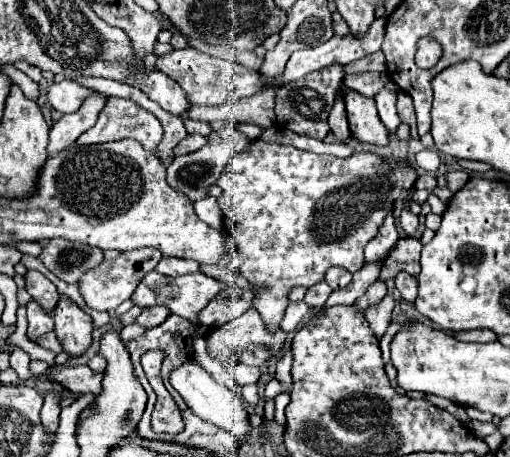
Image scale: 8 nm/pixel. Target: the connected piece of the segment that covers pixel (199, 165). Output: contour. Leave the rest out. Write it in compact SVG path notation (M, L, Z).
M227 121L227 125L225 125L223 131L213 131L213 133L209 135L209 143L207 143L203 149L193 151L193 153L183 155L183 157L175 157L175 159L171 161L171 165L167 167L167 183L169 183L175 191L183 193L191 203L195 203L195 201L199 201L199 199L205 199L209 187L219 179L221 171L229 165L229 159L231 159L235 153L243 151L247 143L249 143L247 137L237 129L237 121Z

